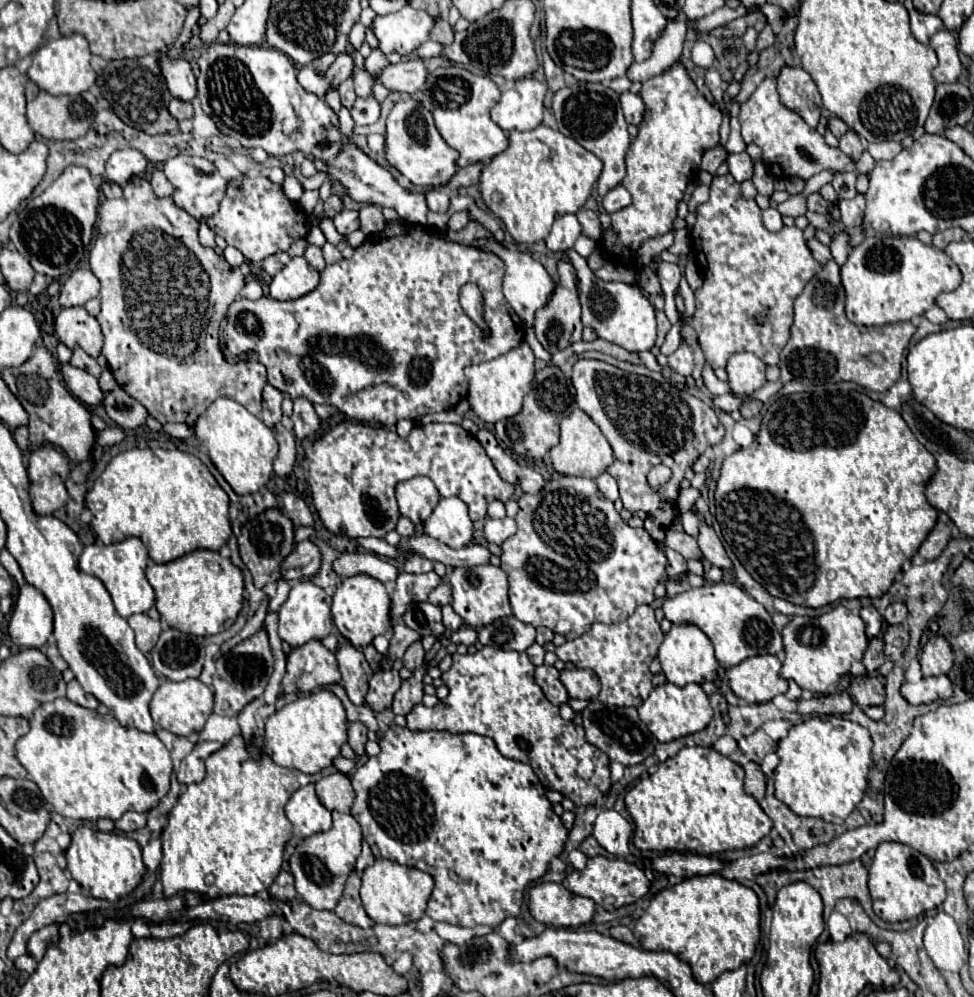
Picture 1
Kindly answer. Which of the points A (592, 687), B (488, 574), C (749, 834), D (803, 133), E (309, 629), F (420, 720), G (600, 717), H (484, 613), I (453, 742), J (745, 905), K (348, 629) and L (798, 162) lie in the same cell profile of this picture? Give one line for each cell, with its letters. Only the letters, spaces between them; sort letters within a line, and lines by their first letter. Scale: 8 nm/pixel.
A
B H
C
D L
E
F
G
I
J
K

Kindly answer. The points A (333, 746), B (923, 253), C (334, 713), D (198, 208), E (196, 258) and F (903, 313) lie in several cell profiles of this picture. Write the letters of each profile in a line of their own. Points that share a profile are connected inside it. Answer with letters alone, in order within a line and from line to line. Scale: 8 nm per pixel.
A C
B F
D
E

